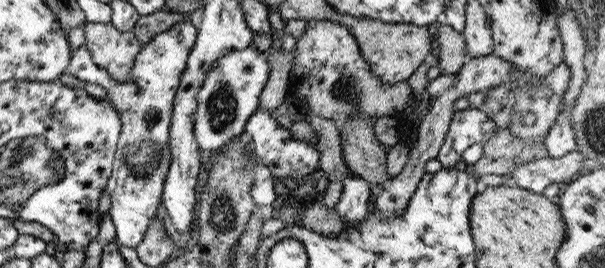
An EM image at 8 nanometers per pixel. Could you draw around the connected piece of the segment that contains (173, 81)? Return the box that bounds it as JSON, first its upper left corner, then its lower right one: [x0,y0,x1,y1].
[65,17,197,249]

